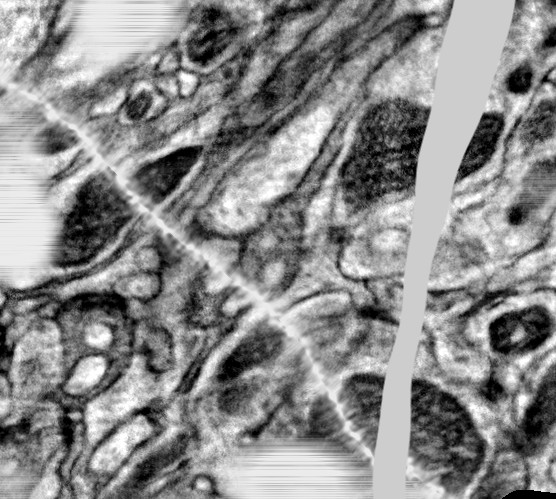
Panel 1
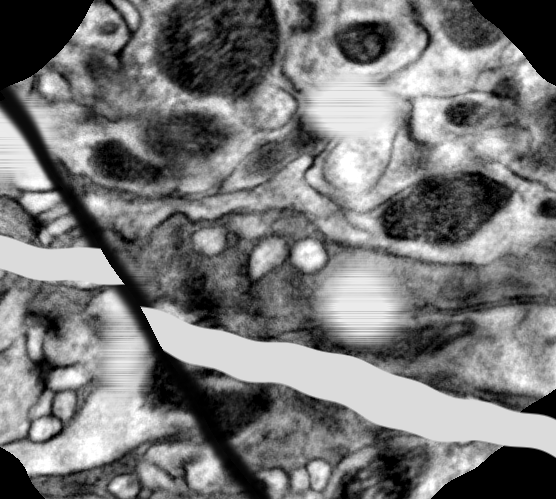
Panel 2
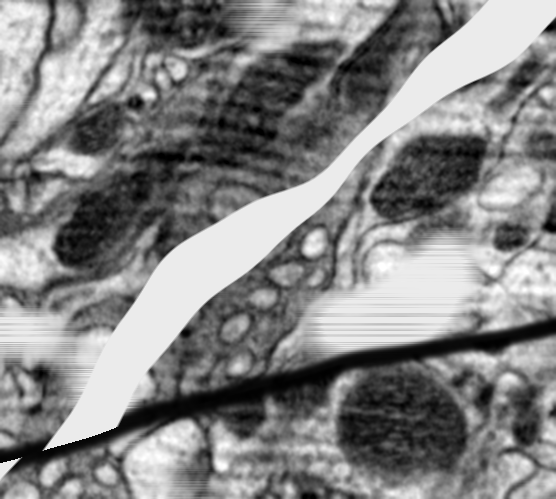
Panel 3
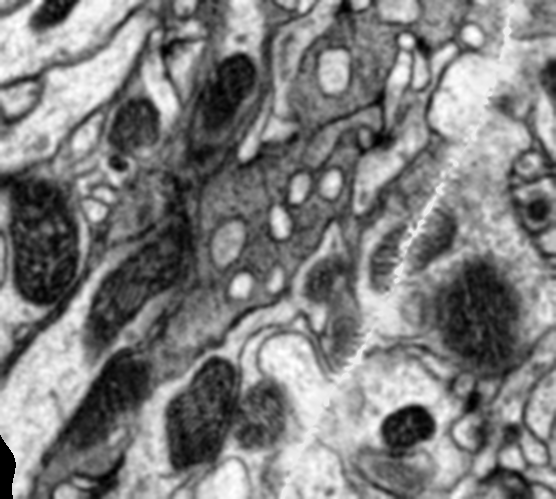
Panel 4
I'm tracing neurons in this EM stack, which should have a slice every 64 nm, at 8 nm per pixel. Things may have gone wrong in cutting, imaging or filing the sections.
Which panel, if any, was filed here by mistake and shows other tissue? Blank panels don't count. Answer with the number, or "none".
none

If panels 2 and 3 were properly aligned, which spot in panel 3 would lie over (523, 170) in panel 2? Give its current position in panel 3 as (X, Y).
(510, 150)

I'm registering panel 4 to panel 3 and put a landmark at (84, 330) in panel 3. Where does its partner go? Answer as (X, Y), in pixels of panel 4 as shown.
(317, 63)

